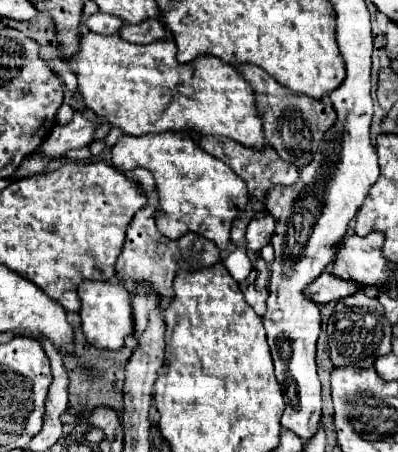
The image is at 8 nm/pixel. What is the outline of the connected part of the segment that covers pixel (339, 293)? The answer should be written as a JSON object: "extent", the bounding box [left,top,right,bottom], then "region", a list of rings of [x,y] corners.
{"extent":[305,272,361,304],"region":[[[323,272],[317,280],[313,280],[313,284],[309,284],[309,288],[305,290],[305,296],[309,296],[315,304],[329,304],[329,302],[337,302],[345,296],[351,296],[359,288],[361,286],[355,282],[341,280],[329,272]]]}

